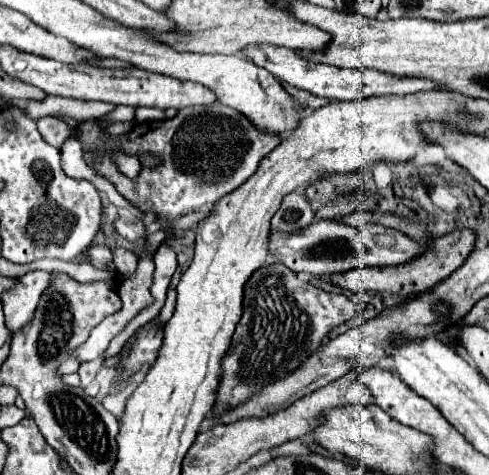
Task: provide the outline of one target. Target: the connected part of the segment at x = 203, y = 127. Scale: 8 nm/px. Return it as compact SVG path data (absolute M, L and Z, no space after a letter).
M205 105L185 107L177 111L173 119L165 121L147 121L137 123L127 135L119 137L117 143L129 155L139 153L153 153L163 159L159 167L141 169L139 177L131 181L129 177L121 175L115 163L103 151L103 133L97 127L81 125L83 129L83 145L95 145L101 149L101 159L93 165L99 169L103 177L107 177L115 189L135 203L147 217L181 217L183 213L197 211L203 207L211 207L223 195L235 191L243 181L247 181L259 167L259 161L271 153L283 139L277 135L267 135L255 129L243 115L239 113L221 113L211 115Z

